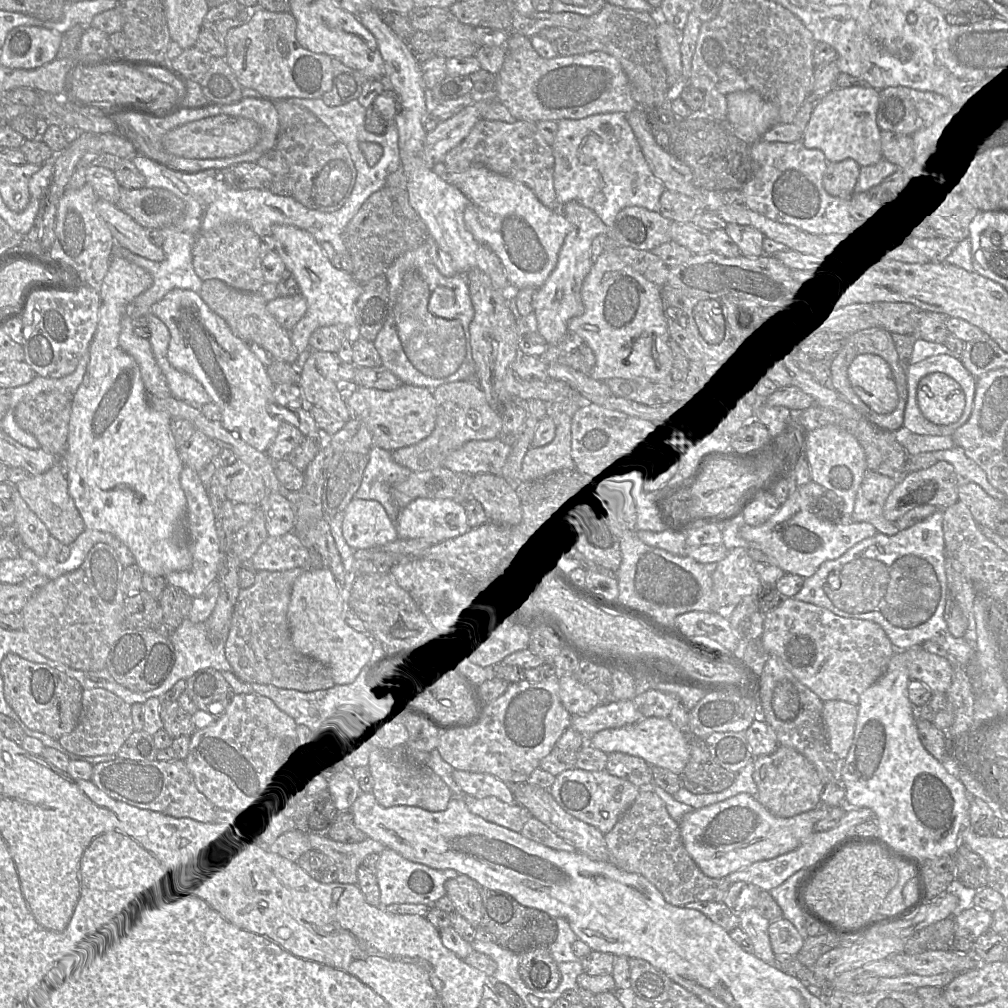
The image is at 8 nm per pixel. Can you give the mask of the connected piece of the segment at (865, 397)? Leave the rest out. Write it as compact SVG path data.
M858 354L848 368L848 379L859 398L878 414L892 413L898 404L896 383L888 363L876 354Z

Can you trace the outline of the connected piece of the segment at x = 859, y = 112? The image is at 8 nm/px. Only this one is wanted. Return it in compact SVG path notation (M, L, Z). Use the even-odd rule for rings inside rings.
M869 86L832 89L814 109L803 133L802 143L807 149L821 150L829 163L853 159L860 165L870 166L883 159L881 130L877 124L880 91Z

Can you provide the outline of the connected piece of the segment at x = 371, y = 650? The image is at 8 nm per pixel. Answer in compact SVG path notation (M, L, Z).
M327 567L305 570L295 580L287 613L292 644L300 653L325 664L330 669L336 685L353 683L367 665L373 670L383 653L381 646L373 641L371 635L356 631L347 624L346 611L344 590Z

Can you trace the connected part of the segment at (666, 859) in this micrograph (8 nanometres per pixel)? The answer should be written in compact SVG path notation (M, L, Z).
M643 788L612 830L604 834L610 862L618 868L640 874L650 881L673 906L691 902L722 902L730 884L722 878L706 876L686 851L679 823L669 815L663 800L651 789Z

